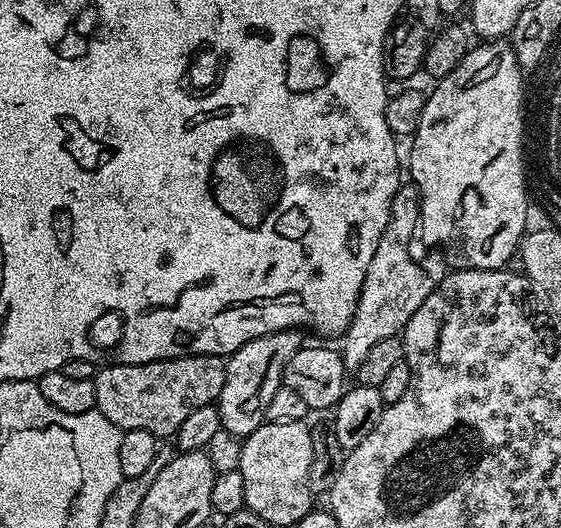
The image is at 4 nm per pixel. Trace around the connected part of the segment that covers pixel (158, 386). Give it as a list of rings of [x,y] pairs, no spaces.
[[[174,356],[171,360],[154,360],[144,364],[108,363],[95,373],[95,408],[120,430],[149,430],[160,438],[174,437],[181,422],[185,422],[193,410],[218,401],[225,382],[224,363],[221,356]]]

